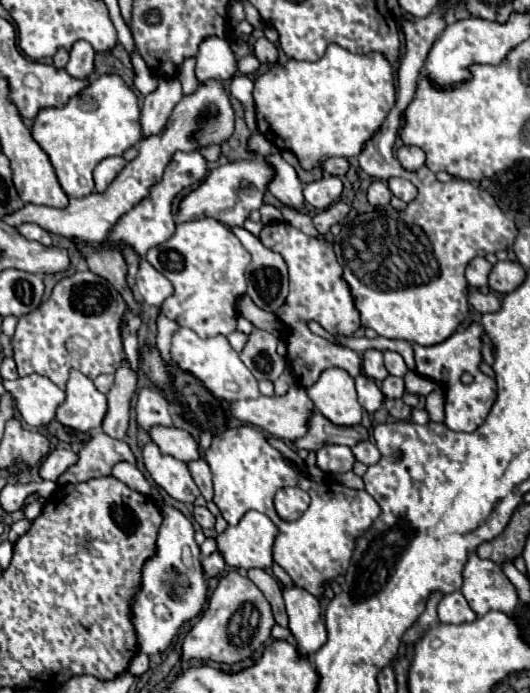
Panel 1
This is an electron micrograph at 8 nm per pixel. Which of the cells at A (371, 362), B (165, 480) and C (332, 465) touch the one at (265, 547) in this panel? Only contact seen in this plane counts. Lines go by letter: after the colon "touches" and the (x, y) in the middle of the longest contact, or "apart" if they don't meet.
A: apart
B: apart
C: apart

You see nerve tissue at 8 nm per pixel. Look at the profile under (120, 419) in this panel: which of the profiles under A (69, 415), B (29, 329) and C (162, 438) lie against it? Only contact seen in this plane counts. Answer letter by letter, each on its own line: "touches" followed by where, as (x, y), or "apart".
A: touches (106, 411)
B: touches (119, 365)
C: apart

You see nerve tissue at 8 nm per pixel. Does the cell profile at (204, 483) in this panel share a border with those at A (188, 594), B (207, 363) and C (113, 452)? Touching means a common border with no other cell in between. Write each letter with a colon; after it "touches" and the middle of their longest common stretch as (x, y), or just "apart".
A: apart
B: apart
C: apart

